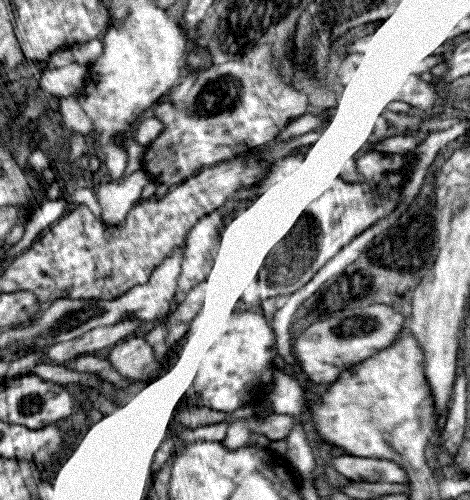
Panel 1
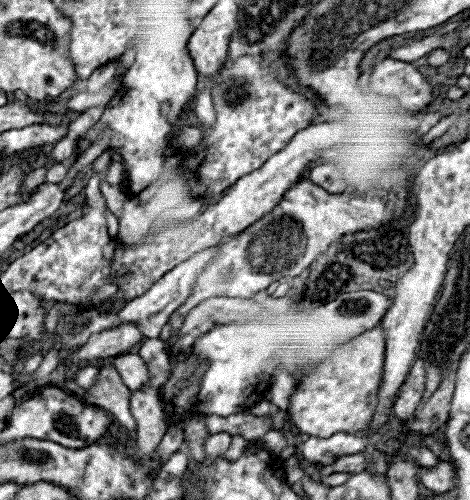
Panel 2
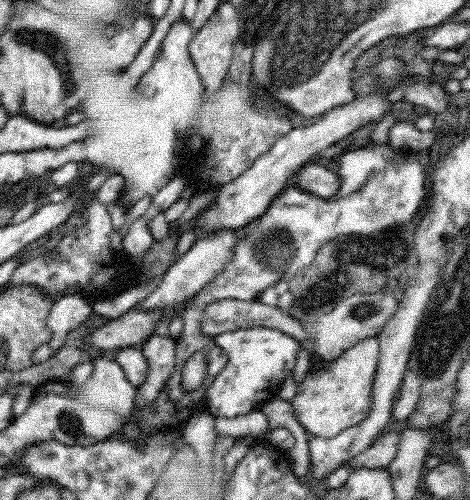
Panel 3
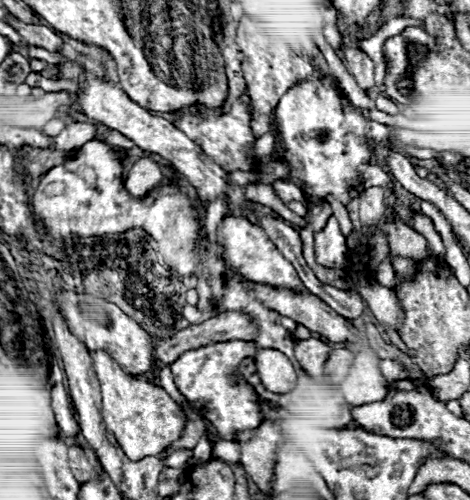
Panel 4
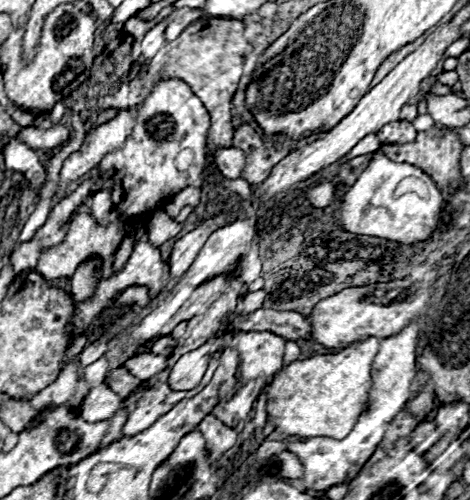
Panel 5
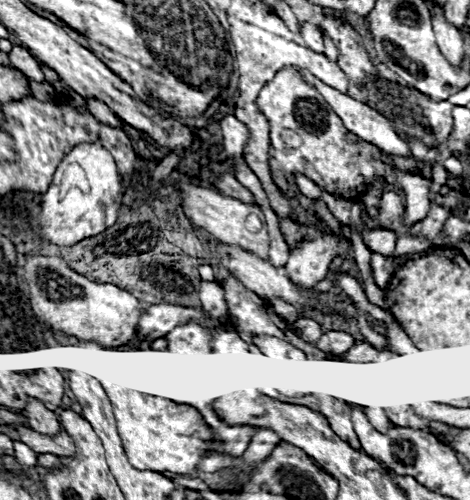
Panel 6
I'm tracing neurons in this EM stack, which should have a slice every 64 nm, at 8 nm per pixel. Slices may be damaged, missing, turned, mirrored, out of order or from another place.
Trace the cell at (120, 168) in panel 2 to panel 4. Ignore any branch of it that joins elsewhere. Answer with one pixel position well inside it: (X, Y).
(372, 176)

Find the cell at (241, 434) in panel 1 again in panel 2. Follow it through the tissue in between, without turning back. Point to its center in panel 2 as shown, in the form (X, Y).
(238, 447)

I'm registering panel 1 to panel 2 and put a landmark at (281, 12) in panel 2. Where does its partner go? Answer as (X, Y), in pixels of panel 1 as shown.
(263, 24)

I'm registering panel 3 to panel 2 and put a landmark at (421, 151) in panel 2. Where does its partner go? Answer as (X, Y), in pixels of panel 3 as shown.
(430, 141)

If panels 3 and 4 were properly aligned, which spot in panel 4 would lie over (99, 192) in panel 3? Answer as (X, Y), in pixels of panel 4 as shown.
(376, 172)

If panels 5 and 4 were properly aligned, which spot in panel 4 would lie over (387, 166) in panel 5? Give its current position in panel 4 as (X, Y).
(84, 162)

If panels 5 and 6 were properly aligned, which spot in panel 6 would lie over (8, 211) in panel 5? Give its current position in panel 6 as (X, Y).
(465, 189)

